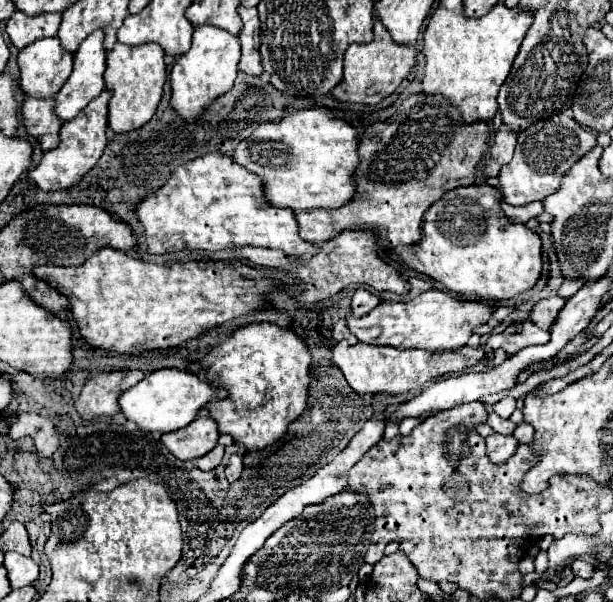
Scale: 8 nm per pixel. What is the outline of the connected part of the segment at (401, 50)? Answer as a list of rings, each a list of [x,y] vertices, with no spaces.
[[[374,19],[374,41],[368,45],[350,45],[344,55],[344,79],[332,95],[346,103],[380,103],[386,95],[396,91],[396,87],[406,79],[410,69],[416,65],[418,49],[416,45],[400,45],[392,39],[390,31],[382,27],[380,19]]]

